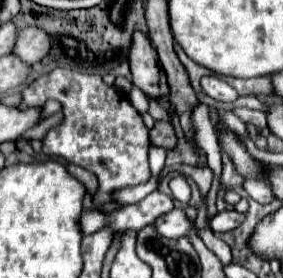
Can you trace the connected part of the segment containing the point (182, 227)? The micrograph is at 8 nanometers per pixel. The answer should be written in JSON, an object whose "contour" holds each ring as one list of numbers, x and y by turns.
{"contour":[[175,207,171,213,159,217,155,223,153,223,155,231,167,239,179,239,179,237,185,237,187,231,193,229,191,221,185,217,183,209]]}

